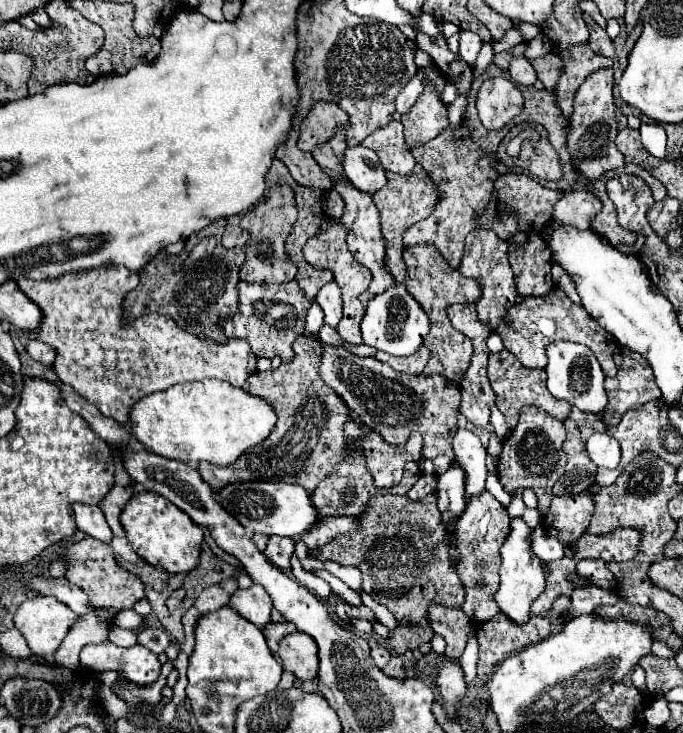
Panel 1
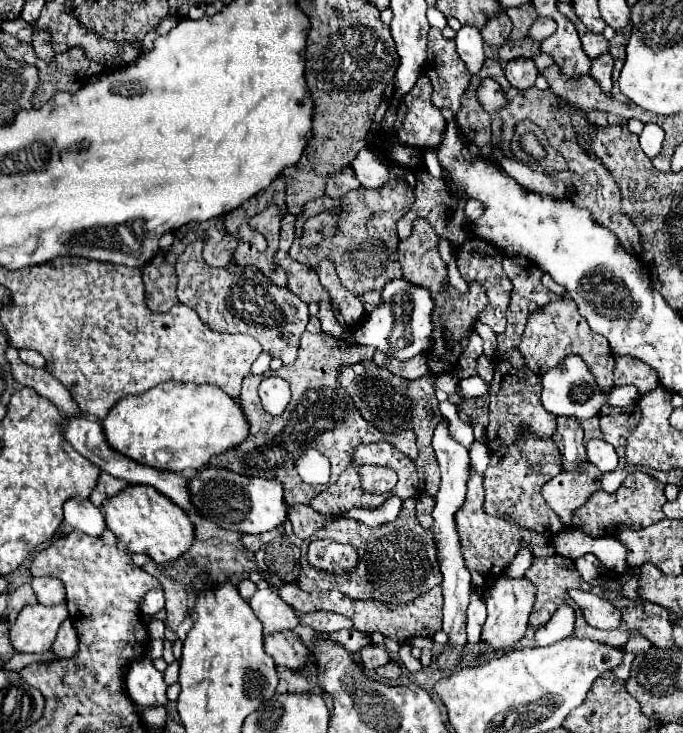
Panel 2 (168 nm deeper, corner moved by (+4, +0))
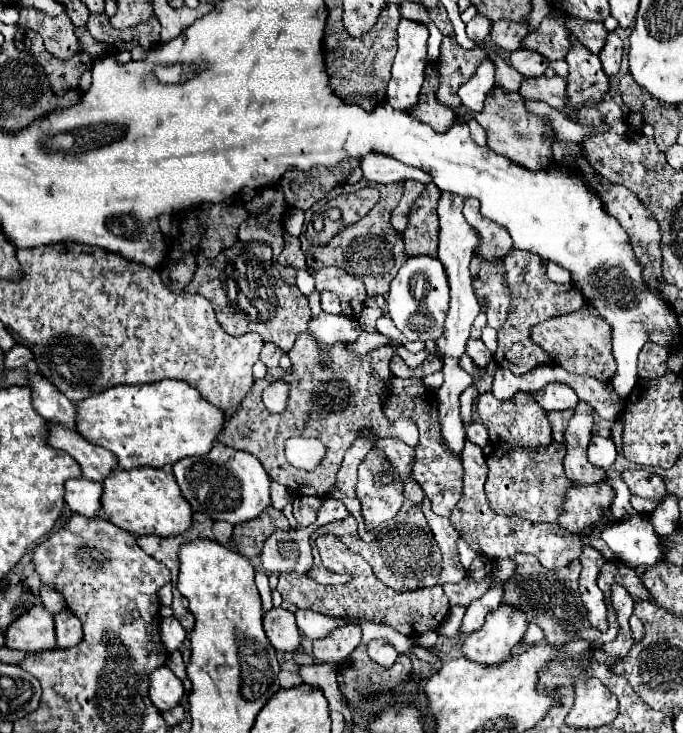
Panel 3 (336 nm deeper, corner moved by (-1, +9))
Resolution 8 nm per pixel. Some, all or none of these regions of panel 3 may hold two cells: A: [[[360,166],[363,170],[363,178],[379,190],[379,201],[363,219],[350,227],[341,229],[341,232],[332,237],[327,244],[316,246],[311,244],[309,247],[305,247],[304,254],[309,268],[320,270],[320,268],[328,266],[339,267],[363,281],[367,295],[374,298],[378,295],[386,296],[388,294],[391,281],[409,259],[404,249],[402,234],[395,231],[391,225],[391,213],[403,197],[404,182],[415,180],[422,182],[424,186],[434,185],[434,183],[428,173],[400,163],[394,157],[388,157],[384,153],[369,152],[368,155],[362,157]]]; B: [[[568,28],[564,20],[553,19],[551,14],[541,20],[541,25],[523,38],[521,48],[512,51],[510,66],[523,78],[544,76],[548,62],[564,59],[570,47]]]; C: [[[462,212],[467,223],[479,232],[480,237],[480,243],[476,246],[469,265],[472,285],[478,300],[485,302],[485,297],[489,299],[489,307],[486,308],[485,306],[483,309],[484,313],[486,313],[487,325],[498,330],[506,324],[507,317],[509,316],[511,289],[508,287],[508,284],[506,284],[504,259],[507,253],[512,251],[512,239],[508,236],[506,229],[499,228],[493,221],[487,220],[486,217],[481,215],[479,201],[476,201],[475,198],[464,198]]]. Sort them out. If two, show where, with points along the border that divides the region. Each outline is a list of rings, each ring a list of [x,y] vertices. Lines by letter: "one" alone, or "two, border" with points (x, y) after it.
A: two, border (403, 182), (398, 180), (395, 182), (372, 184)
B: two, border (521, 48), (534, 50), (542, 54), (548, 61)
C: two, border (474, 254), (480, 254), (490, 261), (497, 258), (503, 260)

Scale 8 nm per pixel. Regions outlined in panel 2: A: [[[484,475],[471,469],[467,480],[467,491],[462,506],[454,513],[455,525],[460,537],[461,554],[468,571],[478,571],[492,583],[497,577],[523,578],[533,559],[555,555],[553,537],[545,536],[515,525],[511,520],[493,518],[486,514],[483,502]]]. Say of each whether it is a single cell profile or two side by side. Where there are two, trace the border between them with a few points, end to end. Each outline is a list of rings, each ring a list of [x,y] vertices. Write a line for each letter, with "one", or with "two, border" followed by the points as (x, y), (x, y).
A: two, border (533, 558), (531, 551), (527, 547), (523, 547), (502, 571), (503, 575)

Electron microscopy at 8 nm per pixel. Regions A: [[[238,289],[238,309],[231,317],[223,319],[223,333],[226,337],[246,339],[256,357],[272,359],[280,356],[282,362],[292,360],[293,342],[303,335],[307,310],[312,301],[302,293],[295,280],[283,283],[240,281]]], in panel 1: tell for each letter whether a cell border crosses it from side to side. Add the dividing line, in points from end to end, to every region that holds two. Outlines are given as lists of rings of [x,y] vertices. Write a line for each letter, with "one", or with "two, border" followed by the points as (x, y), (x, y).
A: one

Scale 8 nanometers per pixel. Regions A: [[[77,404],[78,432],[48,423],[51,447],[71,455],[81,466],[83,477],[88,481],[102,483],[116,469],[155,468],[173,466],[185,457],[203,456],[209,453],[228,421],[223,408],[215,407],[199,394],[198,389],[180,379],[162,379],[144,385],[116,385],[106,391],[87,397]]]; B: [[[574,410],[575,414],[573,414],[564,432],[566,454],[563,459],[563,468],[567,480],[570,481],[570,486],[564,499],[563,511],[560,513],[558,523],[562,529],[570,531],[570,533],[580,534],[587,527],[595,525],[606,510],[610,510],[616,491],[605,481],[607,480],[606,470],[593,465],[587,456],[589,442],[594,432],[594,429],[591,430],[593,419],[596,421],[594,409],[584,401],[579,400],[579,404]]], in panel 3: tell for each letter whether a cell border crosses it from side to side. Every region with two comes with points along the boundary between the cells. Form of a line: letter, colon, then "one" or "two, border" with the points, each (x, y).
A: two, border (78, 433), (106, 448), (117, 459), (118, 467)
B: two, border (604, 480), (601, 479), (593, 483), (569, 487)

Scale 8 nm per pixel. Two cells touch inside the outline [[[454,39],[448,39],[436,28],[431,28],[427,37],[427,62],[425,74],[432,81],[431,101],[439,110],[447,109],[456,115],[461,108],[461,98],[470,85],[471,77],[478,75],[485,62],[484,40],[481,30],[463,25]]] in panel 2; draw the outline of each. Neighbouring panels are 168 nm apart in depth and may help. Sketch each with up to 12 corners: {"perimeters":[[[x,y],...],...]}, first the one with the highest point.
{"perimeters":[[[463,25],[456,49],[471,77],[485,62],[481,30]],[[428,32],[433,106],[456,115],[471,74],[455,40]]]}

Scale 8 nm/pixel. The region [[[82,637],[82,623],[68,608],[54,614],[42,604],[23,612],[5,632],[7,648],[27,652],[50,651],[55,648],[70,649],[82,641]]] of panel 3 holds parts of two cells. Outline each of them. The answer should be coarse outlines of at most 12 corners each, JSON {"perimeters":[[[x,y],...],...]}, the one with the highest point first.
{"perimeters":[[[33,606],[5,632],[6,646],[56,648],[54,613]],[[68,610],[54,614],[56,648],[82,641],[82,623]]]}

